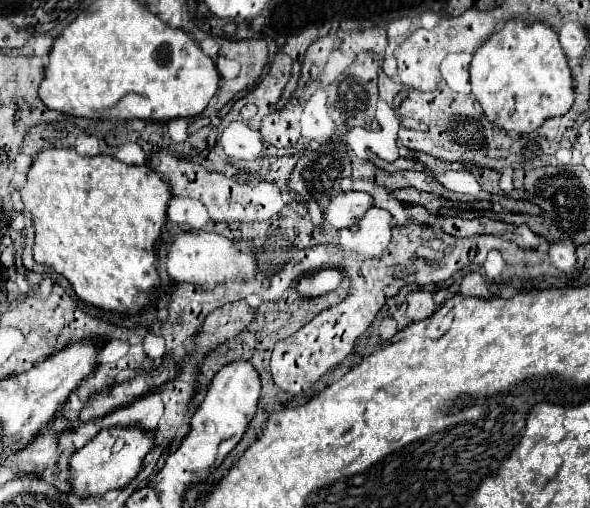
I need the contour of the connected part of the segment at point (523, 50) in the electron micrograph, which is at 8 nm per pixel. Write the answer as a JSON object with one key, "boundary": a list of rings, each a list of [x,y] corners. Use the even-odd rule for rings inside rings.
{"boundary":[[[506,21],[506,25],[496,31],[480,49],[474,53],[470,63],[470,85],[472,93],[480,101],[488,119],[504,129],[514,133],[530,133],[538,129],[546,119],[564,115],[574,103],[574,89],[572,89],[572,71],[568,67],[568,59],[560,47],[558,35],[552,27],[544,23],[524,23],[524,21]]]}

